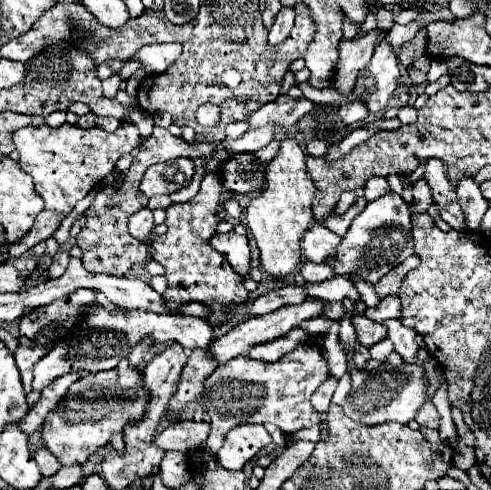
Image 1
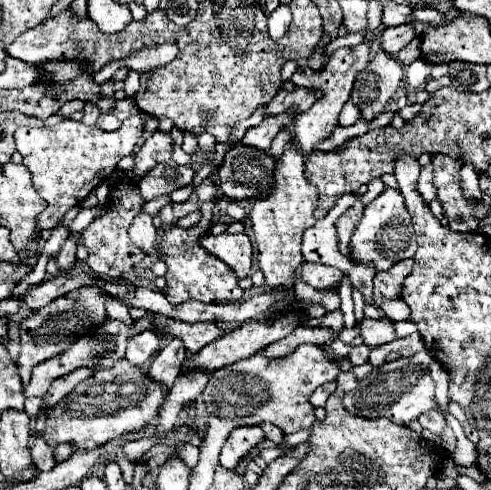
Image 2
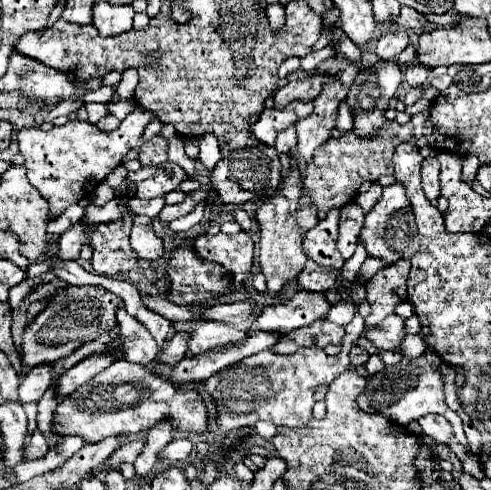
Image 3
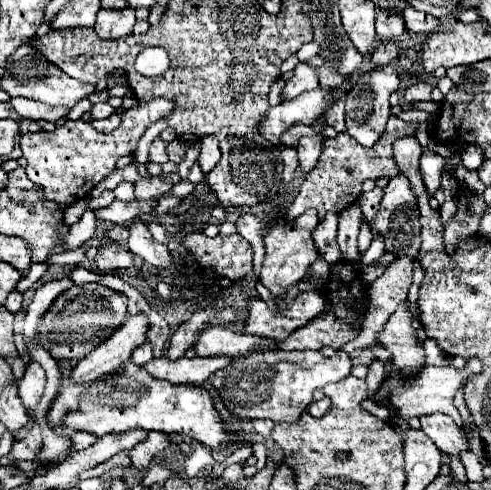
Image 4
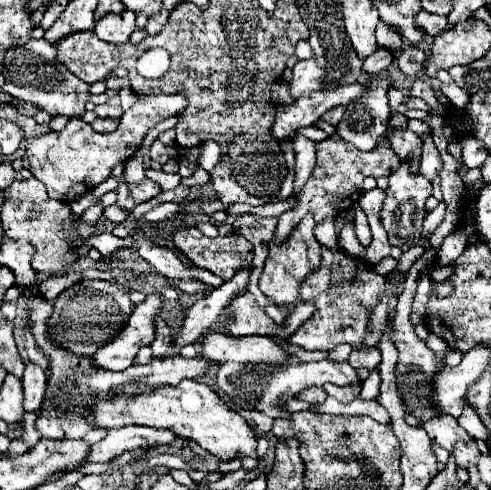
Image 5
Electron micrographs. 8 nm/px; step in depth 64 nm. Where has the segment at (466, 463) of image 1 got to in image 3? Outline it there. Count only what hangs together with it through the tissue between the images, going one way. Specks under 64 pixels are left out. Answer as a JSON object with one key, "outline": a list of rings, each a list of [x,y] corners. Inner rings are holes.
{"outline":[[[418,356],[418,358],[402,358],[398,364],[386,366],[378,374],[370,376],[368,382],[366,382],[364,392],[356,398],[356,404],[358,404],[358,408],[362,412],[368,412],[368,414],[382,412],[388,420],[392,420],[394,424],[400,424],[400,426],[408,426],[410,422],[426,416],[428,412],[442,414],[446,420],[450,420],[452,430],[454,430],[454,436],[456,436],[458,442],[468,452],[471,452],[463,430],[462,420],[444,402],[444,378],[442,378],[442,374],[438,374],[438,372],[434,372],[430,368],[430,364],[426,362],[424,356]]]}

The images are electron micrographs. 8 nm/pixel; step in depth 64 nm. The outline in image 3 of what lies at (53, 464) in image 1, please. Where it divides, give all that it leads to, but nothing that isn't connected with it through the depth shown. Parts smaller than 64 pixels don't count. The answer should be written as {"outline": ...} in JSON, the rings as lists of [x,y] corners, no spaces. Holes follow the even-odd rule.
{"outline":[[[36,430],[36,432],[30,436],[30,440],[28,440],[26,448],[24,448],[26,460],[38,460],[38,458],[44,458],[46,452],[48,452],[48,444],[46,444],[46,440],[44,440],[44,434],[42,434],[40,430]]]}

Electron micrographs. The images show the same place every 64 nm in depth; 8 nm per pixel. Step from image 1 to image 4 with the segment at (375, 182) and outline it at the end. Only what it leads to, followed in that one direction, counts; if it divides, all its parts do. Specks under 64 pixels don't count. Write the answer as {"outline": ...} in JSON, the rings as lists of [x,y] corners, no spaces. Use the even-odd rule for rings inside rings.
{"outline":[[[378,186],[374,190],[358,196],[358,204],[360,204],[366,220],[372,220],[372,216],[376,214],[376,208],[380,208],[380,200],[382,200],[382,188],[378,188]]]}

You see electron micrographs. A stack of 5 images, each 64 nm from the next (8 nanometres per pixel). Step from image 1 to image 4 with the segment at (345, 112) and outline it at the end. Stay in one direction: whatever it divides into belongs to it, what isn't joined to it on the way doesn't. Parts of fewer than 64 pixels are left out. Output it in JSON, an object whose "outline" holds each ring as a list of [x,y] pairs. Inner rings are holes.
{"outline":[[[338,100],[330,112],[328,112],[328,124],[332,128],[336,128],[338,132],[344,132],[346,130],[346,122],[344,122],[344,100]]]}

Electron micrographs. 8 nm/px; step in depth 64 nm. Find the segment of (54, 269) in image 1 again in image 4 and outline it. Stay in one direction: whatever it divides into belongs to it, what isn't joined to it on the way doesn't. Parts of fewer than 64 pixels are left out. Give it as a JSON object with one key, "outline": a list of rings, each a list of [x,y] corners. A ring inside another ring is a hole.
{"outline":[[[86,210],[84,216],[72,224],[64,236],[64,250],[78,250],[86,240],[90,240],[96,232],[96,218],[94,218],[94,212],[92,210]]]}

